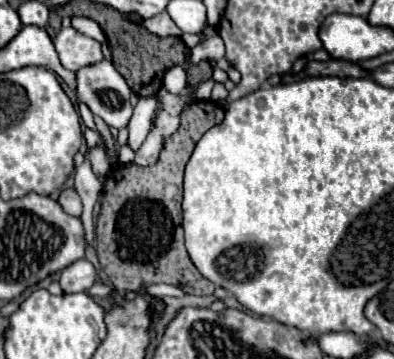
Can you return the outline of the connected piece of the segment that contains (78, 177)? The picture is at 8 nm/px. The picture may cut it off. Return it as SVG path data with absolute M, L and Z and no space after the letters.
M86 155L86 163L80 165L80 167L76 167L76 171L74 171L74 187L76 187L76 193L78 193L80 199L82 199L82 205L84 205L84 211L82 211L82 217L80 217L80 219L82 219L82 223L84 223L86 241L92 243L92 239L94 239L92 207L94 207L94 203L100 199L102 181L92 173L88 155Z

